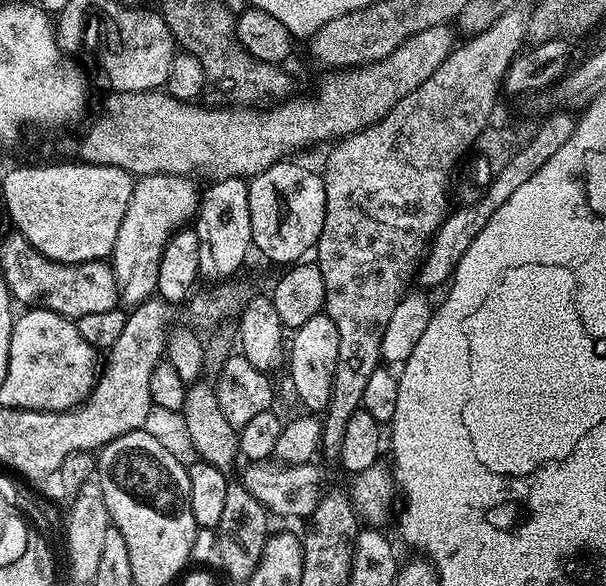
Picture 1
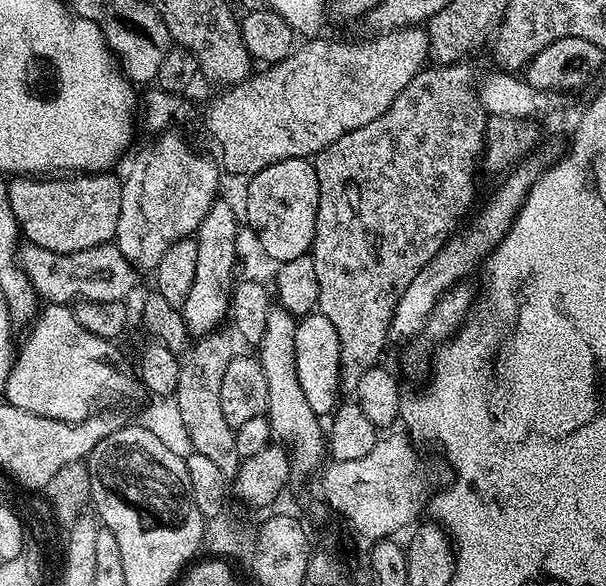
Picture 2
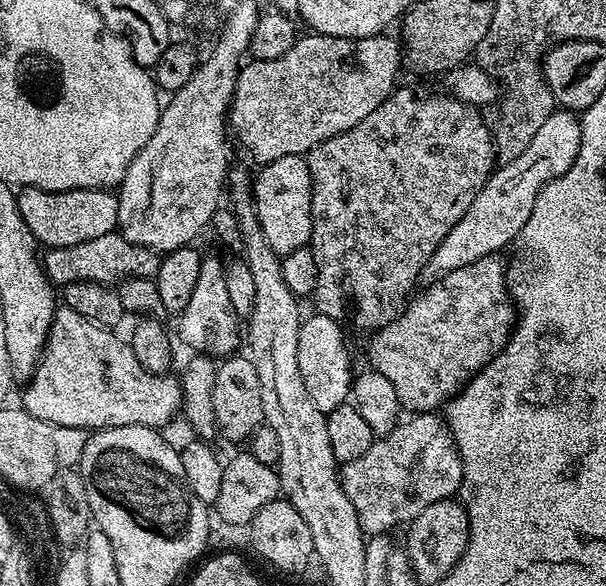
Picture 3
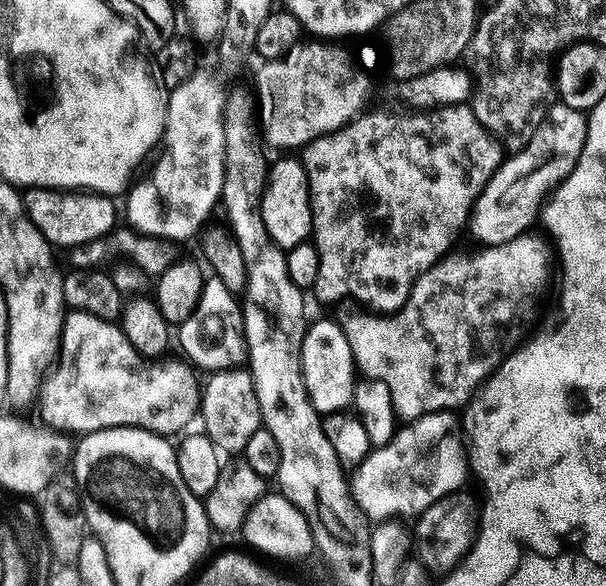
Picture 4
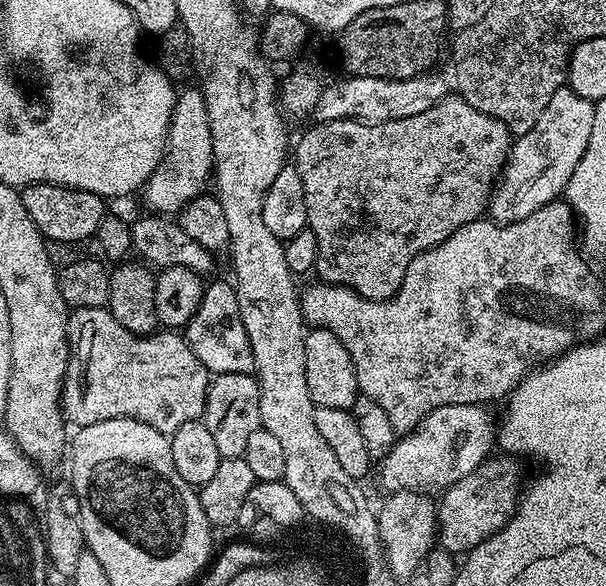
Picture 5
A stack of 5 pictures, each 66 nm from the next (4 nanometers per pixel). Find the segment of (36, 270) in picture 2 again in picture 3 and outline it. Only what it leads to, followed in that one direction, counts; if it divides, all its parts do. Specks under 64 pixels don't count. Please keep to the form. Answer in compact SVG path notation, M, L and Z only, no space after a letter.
M119 230L102 234L102 238L90 238L90 242L78 242L69 248L48 248L42 256L44 272L56 286L73 280L89 280L112 286L131 277L155 278L160 262L161 257L152 249L130 242Z

